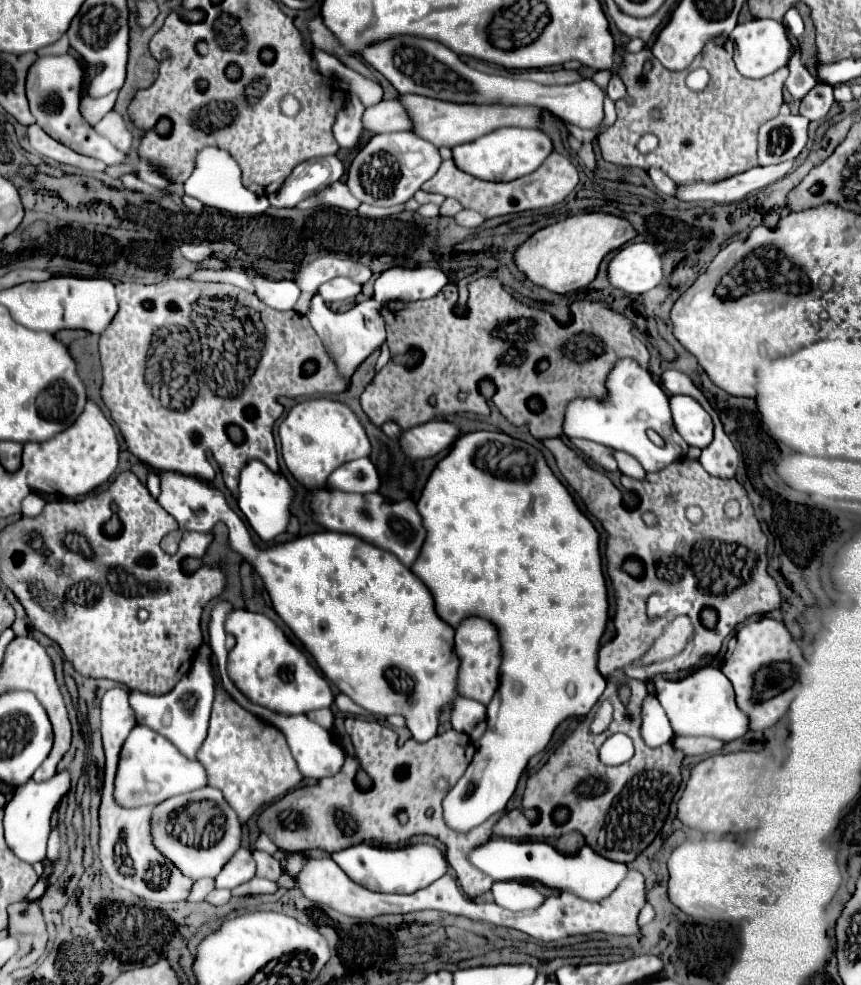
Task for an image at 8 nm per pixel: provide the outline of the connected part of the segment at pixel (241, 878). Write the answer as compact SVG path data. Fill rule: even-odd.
M238 849L230 861L216 875L216 889L234 889L246 881L250 881L256 873L256 863L252 859L250 849Z

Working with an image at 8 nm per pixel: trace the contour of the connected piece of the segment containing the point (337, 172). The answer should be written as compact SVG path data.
M330 155L322 163L310 163L308 167L300 163L284 181L282 189L278 193L268 195L268 199L272 207L296 207L306 197L338 181L342 175L344 163L338 159L338 155Z

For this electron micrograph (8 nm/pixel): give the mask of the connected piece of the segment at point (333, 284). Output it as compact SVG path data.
M336 277L324 285L320 285L318 293L322 295L324 303L330 305L334 301L346 301L346 299L354 299L358 293L360 293L360 285L354 283L352 279L348 277Z

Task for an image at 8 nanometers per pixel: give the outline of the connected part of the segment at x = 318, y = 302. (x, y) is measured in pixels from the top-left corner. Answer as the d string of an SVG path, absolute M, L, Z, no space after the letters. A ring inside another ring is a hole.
M314 295L310 309L306 313L306 317L310 319L310 325L314 327L314 331L318 333L318 337L322 339L330 359L336 363L336 369L342 377L350 379L354 375L354 371L366 361L368 355L372 355L386 339L386 331L384 331L384 321L380 317L380 305L374 299L366 299L358 305L354 305L350 311L346 313L334 313L330 311L320 295Z

